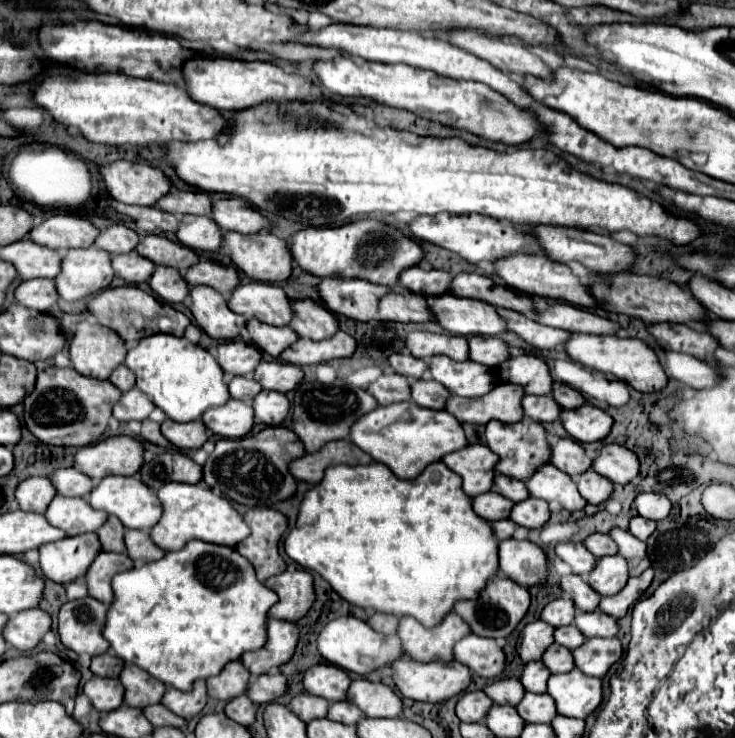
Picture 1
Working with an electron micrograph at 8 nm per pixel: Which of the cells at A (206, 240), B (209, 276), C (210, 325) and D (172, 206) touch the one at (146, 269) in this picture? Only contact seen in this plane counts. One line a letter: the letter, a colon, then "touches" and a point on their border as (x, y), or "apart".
A: apart
B: apart
C: apart
D: apart

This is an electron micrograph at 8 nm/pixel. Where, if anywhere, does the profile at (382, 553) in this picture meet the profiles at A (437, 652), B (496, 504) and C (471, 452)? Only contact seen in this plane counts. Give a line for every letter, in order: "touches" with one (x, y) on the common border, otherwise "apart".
A: touches (422, 624)
B: touches (476, 512)
C: touches (459, 475)

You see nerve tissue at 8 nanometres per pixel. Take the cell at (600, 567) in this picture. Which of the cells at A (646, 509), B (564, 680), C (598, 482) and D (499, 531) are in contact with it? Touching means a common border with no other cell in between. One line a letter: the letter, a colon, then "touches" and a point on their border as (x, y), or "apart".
A: apart
B: apart
C: apart
D: apart

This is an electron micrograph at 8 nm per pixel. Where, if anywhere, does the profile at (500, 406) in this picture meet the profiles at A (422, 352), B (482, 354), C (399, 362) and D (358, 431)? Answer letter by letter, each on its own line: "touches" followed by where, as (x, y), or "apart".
A: apart
B: apart
C: apart
D: touches (453, 415)

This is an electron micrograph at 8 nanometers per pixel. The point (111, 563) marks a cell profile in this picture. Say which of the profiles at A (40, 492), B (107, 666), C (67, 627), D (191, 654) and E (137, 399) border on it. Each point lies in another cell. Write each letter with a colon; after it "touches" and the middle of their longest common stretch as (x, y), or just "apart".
A: apart
B: apart
C: touches (98, 600)
D: touches (111, 578)
E: apart

